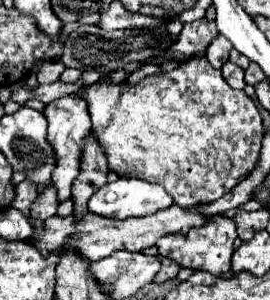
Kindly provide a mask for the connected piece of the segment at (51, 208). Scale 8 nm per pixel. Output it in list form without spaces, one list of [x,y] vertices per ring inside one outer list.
[[[48,186],[44,188],[36,202],[32,204],[32,218],[40,218],[40,220],[46,220],[46,218],[52,218],[58,210],[58,196],[56,196],[56,188],[54,186]]]

